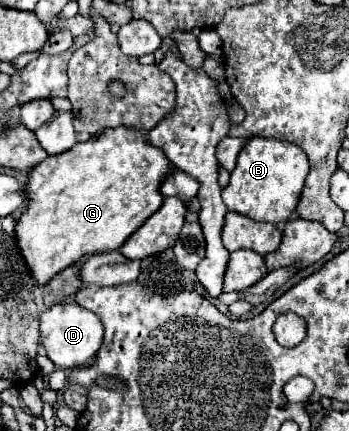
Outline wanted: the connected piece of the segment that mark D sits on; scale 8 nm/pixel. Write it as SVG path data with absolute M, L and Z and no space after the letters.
M63 301L41 313L39 317L41 323L41 345L47 351L47 357L55 363L55 367L61 369L75 369L85 365L89 359L93 359L103 343L103 323L101 319L81 307L75 301Z

